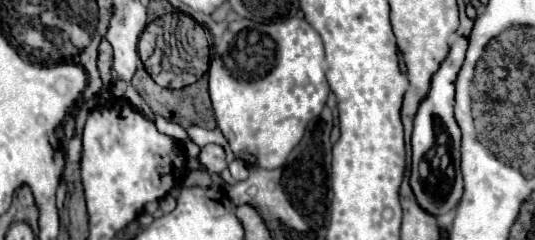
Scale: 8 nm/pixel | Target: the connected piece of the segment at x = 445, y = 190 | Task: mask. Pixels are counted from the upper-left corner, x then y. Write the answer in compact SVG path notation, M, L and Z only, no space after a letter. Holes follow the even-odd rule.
M451 35L449 53L441 61L437 73L431 77L429 93L419 103L419 109L413 117L413 135L411 135L411 191L423 211L433 217L441 217L455 209L463 195L463 177L459 169L459 147L461 147L461 129L453 117L453 99L455 99L455 79L463 65L467 51L467 39ZM437 123L437 131L435 131Z

